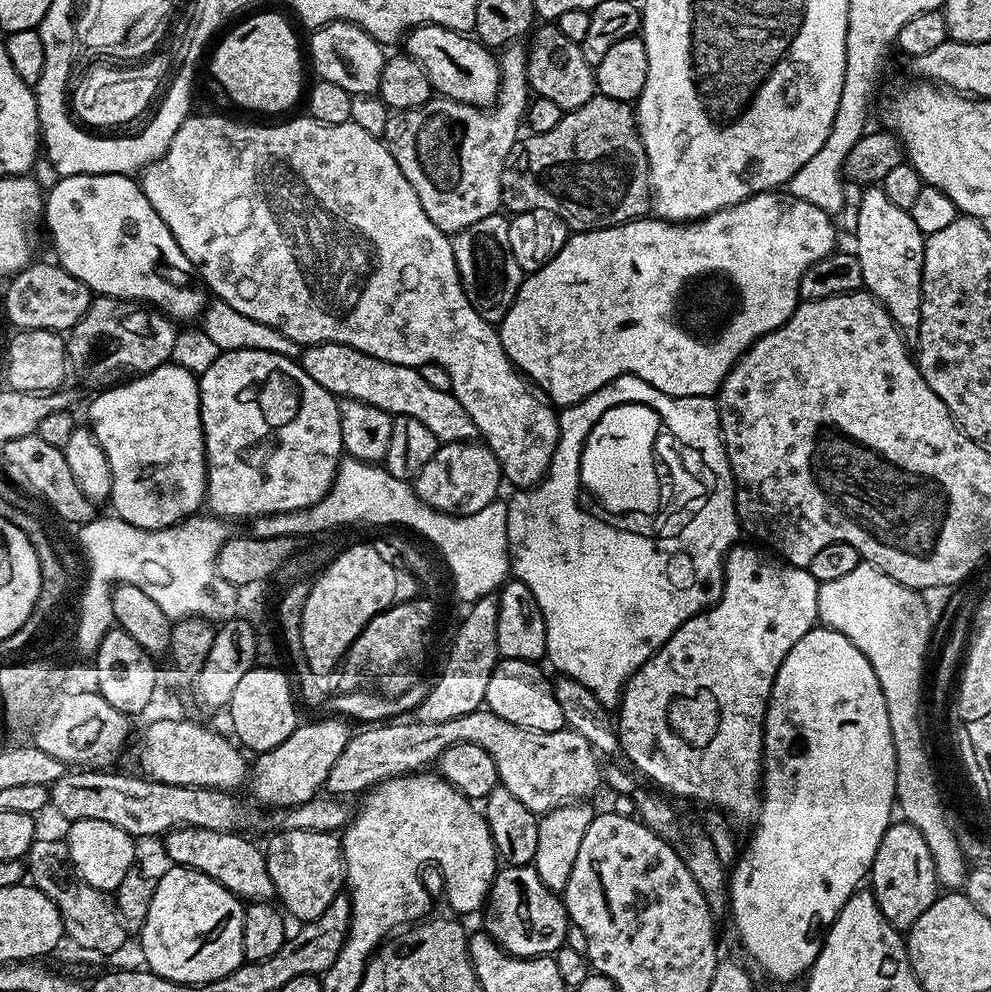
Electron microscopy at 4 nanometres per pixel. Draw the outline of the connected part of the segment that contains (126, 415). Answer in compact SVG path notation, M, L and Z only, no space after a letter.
M174 363L163 364L154 370L145 372L127 382L117 383L103 390L97 391L96 396L88 404L88 420L92 430L92 437L100 443L100 449L106 454L110 462L110 474L112 475L112 495L110 504L113 504L115 515L121 516L126 522L130 522L139 528L145 528L153 532L159 528L169 528L171 524L178 524L182 520L195 516L201 511L208 491L208 463L204 453L204 431L202 430L202 418L200 417L200 381L198 376L188 369Z

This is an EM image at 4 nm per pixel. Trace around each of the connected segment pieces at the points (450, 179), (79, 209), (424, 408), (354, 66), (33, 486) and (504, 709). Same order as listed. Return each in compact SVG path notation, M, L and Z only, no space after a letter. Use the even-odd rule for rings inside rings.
M509 46L503 49L499 61L500 92L496 95L495 104L487 108L476 108L472 104L463 104L457 100L433 98L427 100L422 106L409 108L407 112L399 113L399 115L389 115L388 121L386 122L386 130L382 137L384 143L387 144L388 149L392 151L392 156L398 162L402 174L406 178L406 182L410 182L410 186L414 186L414 194L418 194L418 202L422 202L422 210L426 210L426 218L430 218L430 222L434 222L434 226L438 226L438 230L442 230L446 234L455 234L462 230L466 230L470 226L474 226L474 222L482 222L482 218L490 218L491 216L497 215L502 208L500 203L500 191L502 190L502 166L506 162L510 150L516 145L516 141L521 135L522 121L525 119L528 110L530 89L528 87L528 53L523 47Z
M83 172L77 176L62 176L53 189L46 192L44 201L43 223L48 223L52 231L52 244L56 247L55 263L64 268L78 282L82 282L97 296L113 296L119 300L143 302L159 310L173 321L194 321L206 307L206 289L193 275L192 263L182 254L174 234L158 218L154 206L146 198L143 187L136 184L131 175L115 172L114 174L90 174Z
M338 342L309 344L301 351L298 362L302 370L306 370L306 374L318 382L318 386L333 396L378 406L378 410L384 410L394 418L416 418L422 422L422 426L432 431L440 444L462 444L477 439L474 422L470 414L466 414L462 402L458 402L458 398L451 392L434 390L434 386L429 386L426 378L422 378L422 374L415 368L362 354L362 350L354 350L354 346Z
M336 20L315 29L311 36L310 56L317 72L315 75L319 79L337 83L352 95L375 95L379 91L386 52L380 42L373 39L368 32L356 24Z
M35 434L6 441L2 447L4 460L12 467L12 472L32 492L37 492L62 519L68 524L79 526L94 519L93 501L82 494L78 482L74 482L74 474L70 474L70 466L66 466L64 450L58 446L49 446L45 440Z
M501 659L494 674L490 674L490 686L486 686L486 707L498 714L498 718L506 718L506 722L514 722L514 726L522 726L526 730L556 732L565 727L562 709L555 698L553 681L544 677L540 667L539 663L531 660Z

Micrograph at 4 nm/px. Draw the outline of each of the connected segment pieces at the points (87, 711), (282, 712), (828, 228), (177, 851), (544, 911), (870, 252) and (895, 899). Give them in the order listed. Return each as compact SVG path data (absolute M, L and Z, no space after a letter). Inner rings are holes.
M89 690L89 692L72 692L61 696L55 701L45 722L36 732L35 747L46 750L46 754L54 754L65 766L100 766L103 760L108 760L124 743L128 740L129 717L124 713L114 710L106 698L102 698L99 692Z
M254 666L240 679L234 694L230 694L230 702L226 709L228 720L232 723L231 735L249 753L252 751L252 754L274 750L274 746L286 742L286 738L290 738L290 734L298 726L296 704L292 701L294 684L290 676L288 681L286 673L279 672L276 668L260 667Z
M780 190L758 192L749 200L740 200L729 208L717 208L714 214L693 219L691 222L641 218L628 220L618 226L596 228L593 232L578 232L569 235L556 257L536 272L525 275L506 318L498 325L500 341L512 363L553 405L577 404L579 400L586 399L619 376L637 376L642 378L642 382L662 390L662 394L671 396L712 396L719 393L721 382L728 371L740 361L741 354L758 338L770 334L790 318L800 300L800 279L809 266L834 251L837 247L836 234L838 235L838 228L831 215L810 202Z
M198 826L172 828L164 833L162 843L164 852L172 859L173 865L193 868L218 882L226 890L239 896L244 902L268 902L276 895L266 870L264 852L256 849L248 841L247 835L222 830L202 830Z
M526 864L504 866L497 871L492 890L482 909L483 931L512 956L546 956L565 947L570 932L564 901L538 878L535 868Z
M868 186L858 198L858 226L854 233L854 255L862 266L864 288L890 314L901 330L919 329L922 302L922 262L924 261L923 232L918 230L911 211L894 206L886 198L883 187Z
M907 822L896 823L889 823L888 829L882 834L882 842L874 854L870 873L870 891L874 894L874 898L878 902L878 910L882 910L886 922L890 922L901 930L907 930L914 926L914 922L918 922L918 918L922 918L922 914L926 914L926 910L930 910L941 887L934 874L934 858L930 858L930 850L926 847L926 838L922 838L922 834L914 825Z

